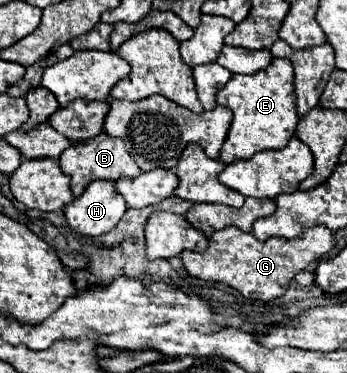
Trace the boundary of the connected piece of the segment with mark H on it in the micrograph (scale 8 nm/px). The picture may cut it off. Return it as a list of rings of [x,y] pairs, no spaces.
[[[92,181],[92,183],[84,189],[84,193],[82,193],[78,199],[74,199],[72,203],[68,203],[66,209],[64,209],[66,219],[68,219],[68,225],[70,225],[74,231],[78,231],[78,233],[82,233],[82,235],[90,235],[90,237],[104,235],[104,233],[112,231],[112,229],[118,225],[118,221],[122,219],[124,211],[126,211],[126,201],[124,201],[124,197],[114,189],[114,183],[112,183],[112,181]]]

